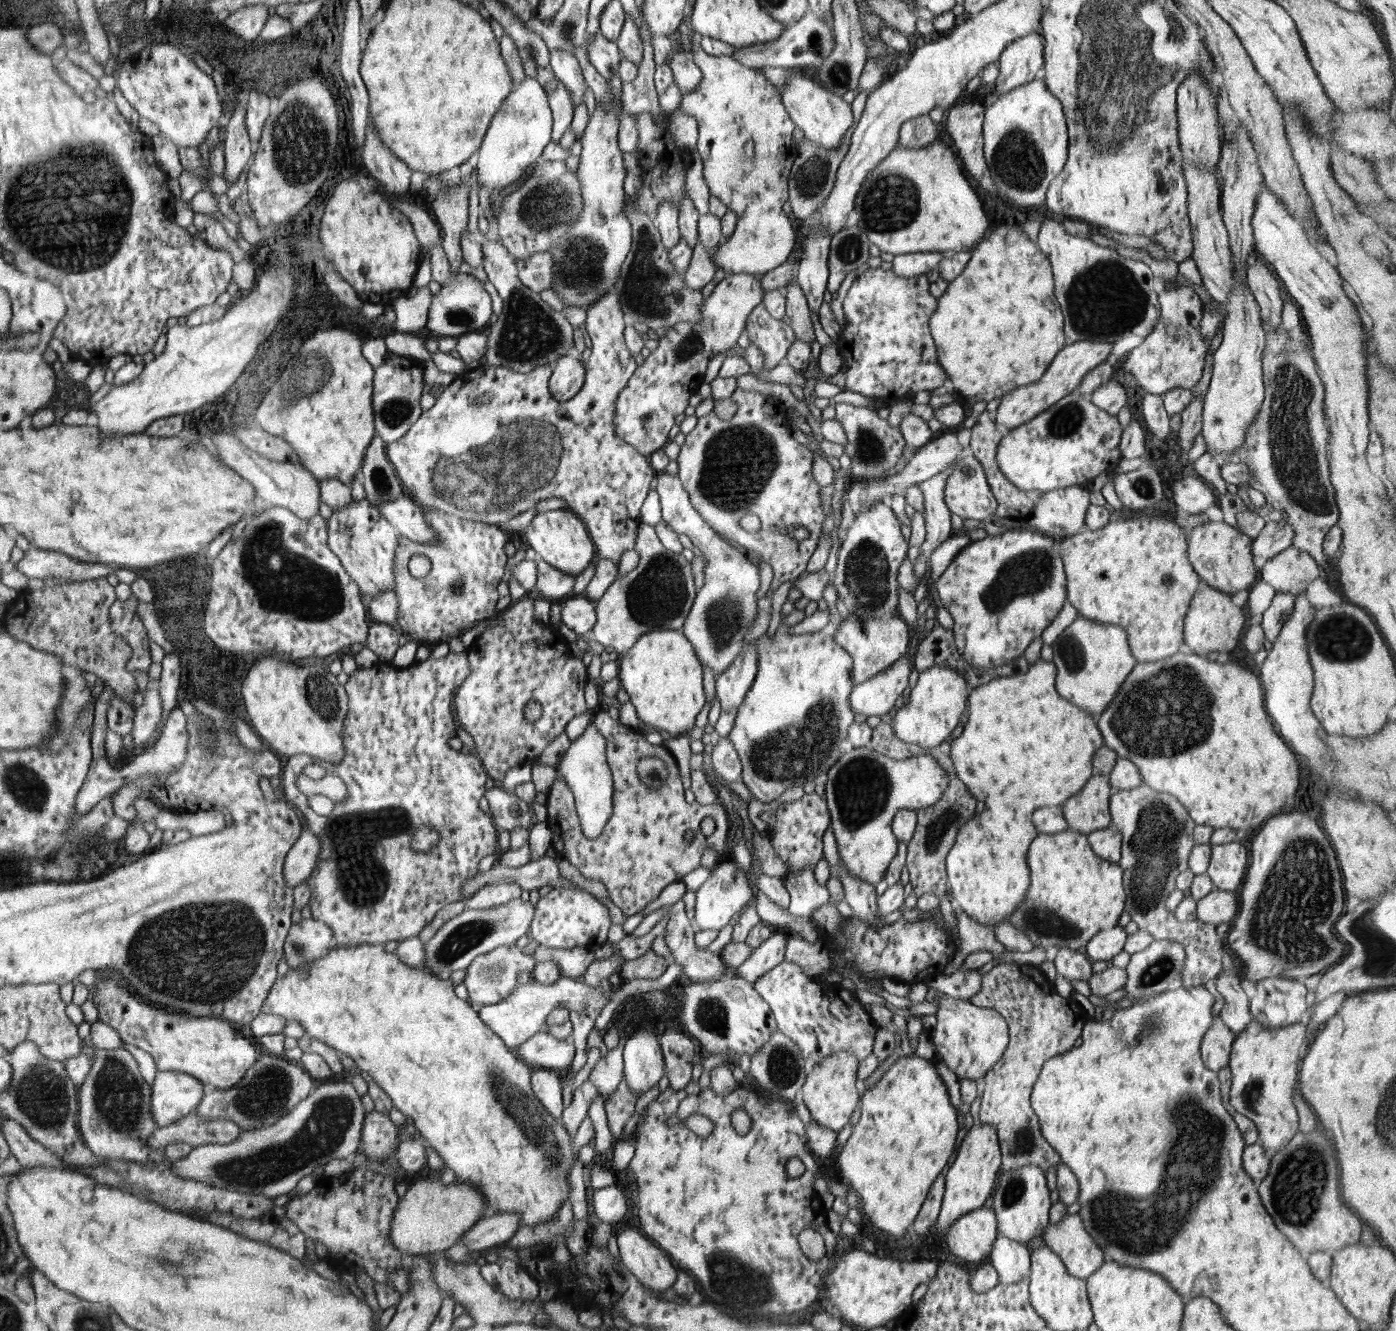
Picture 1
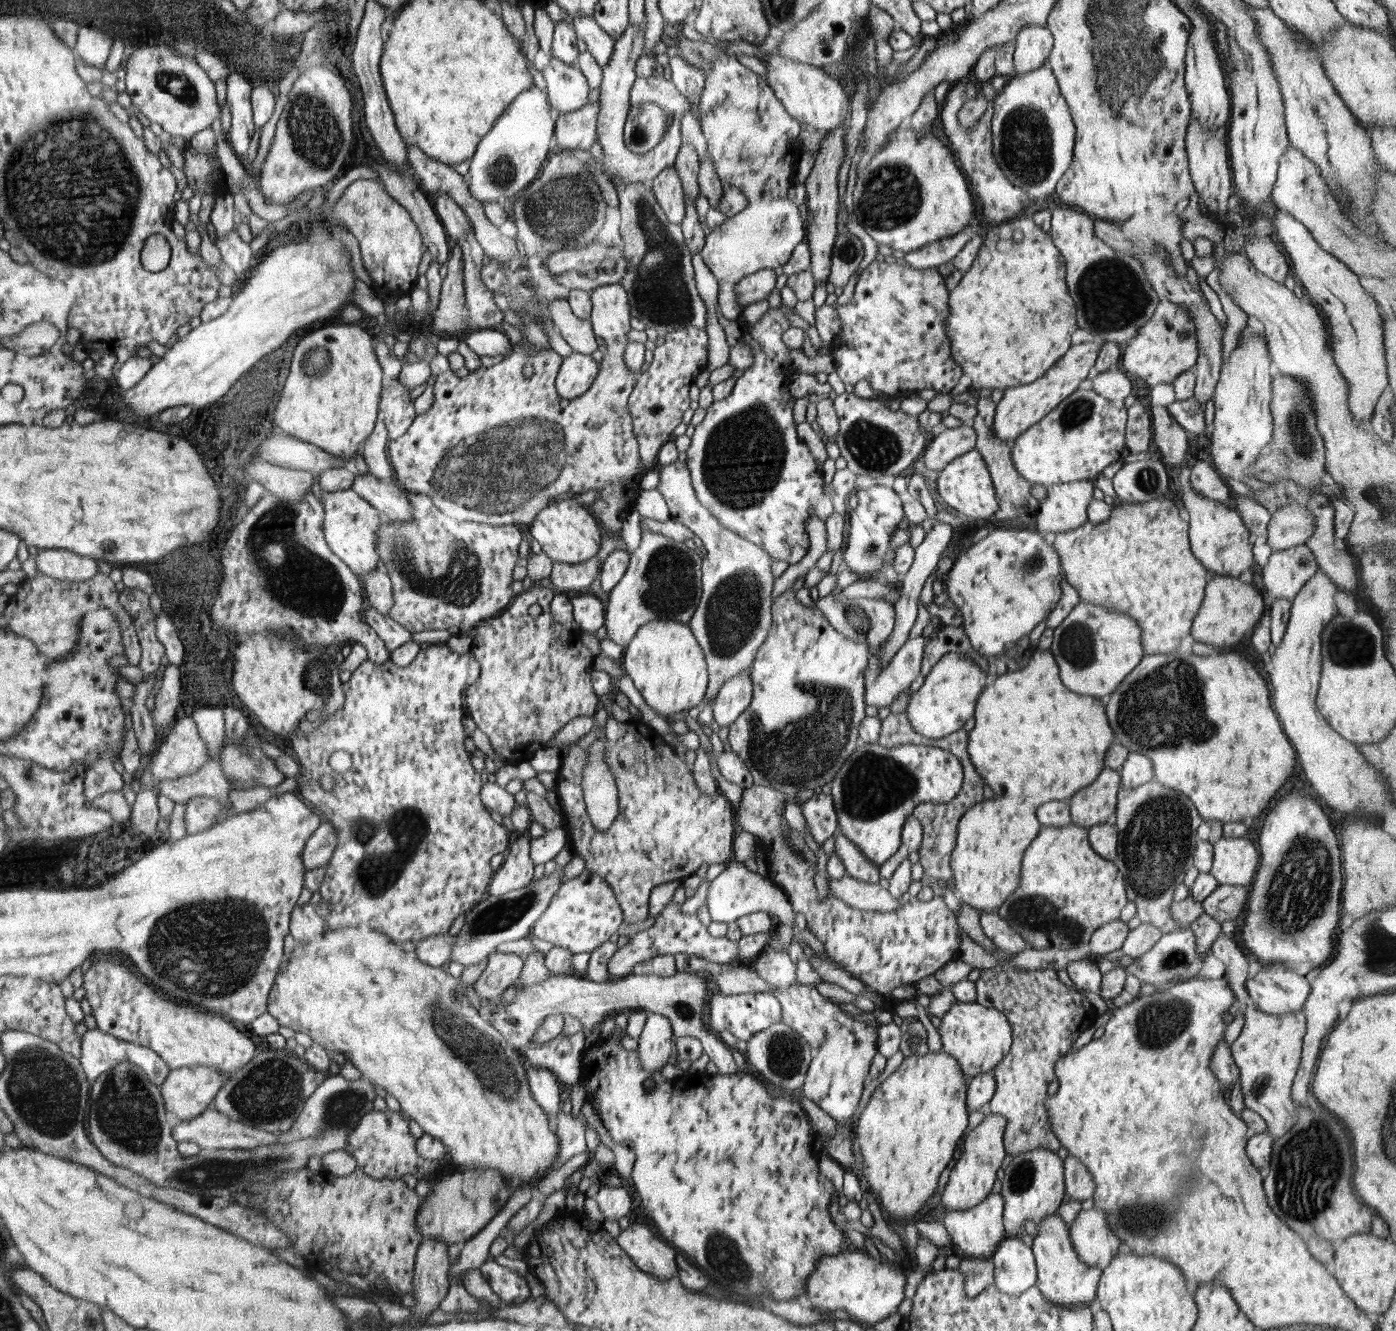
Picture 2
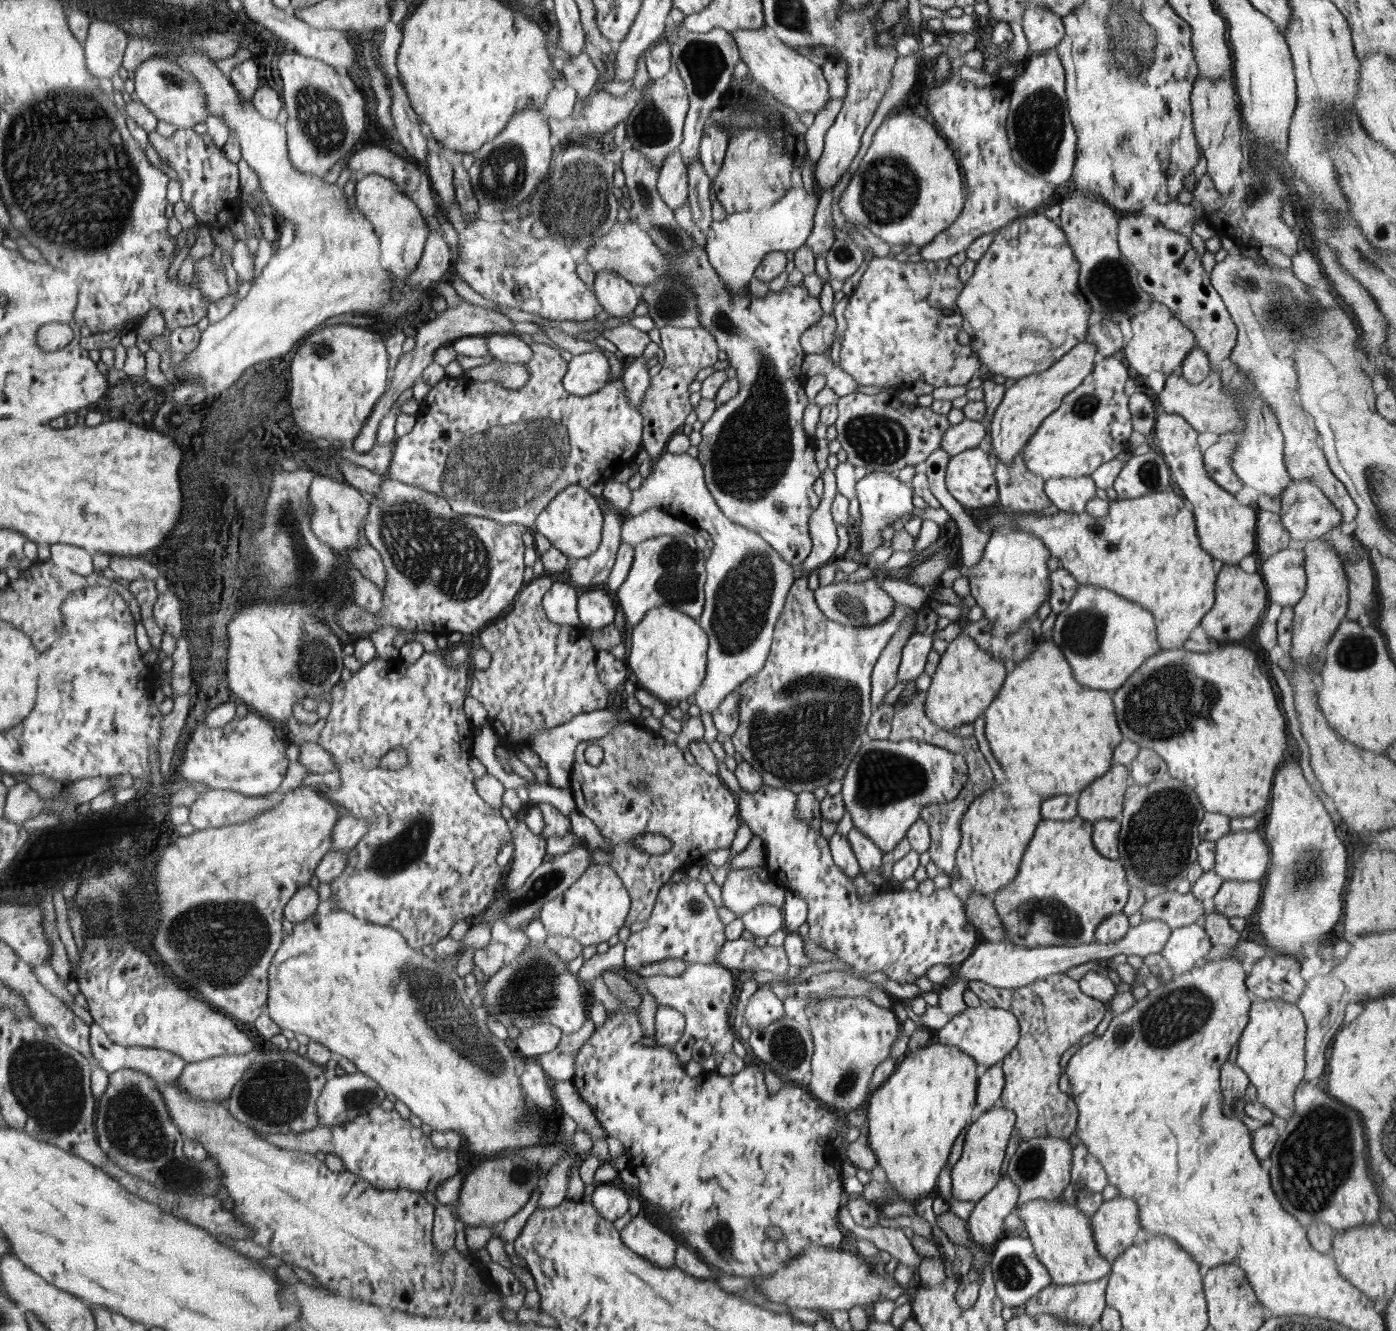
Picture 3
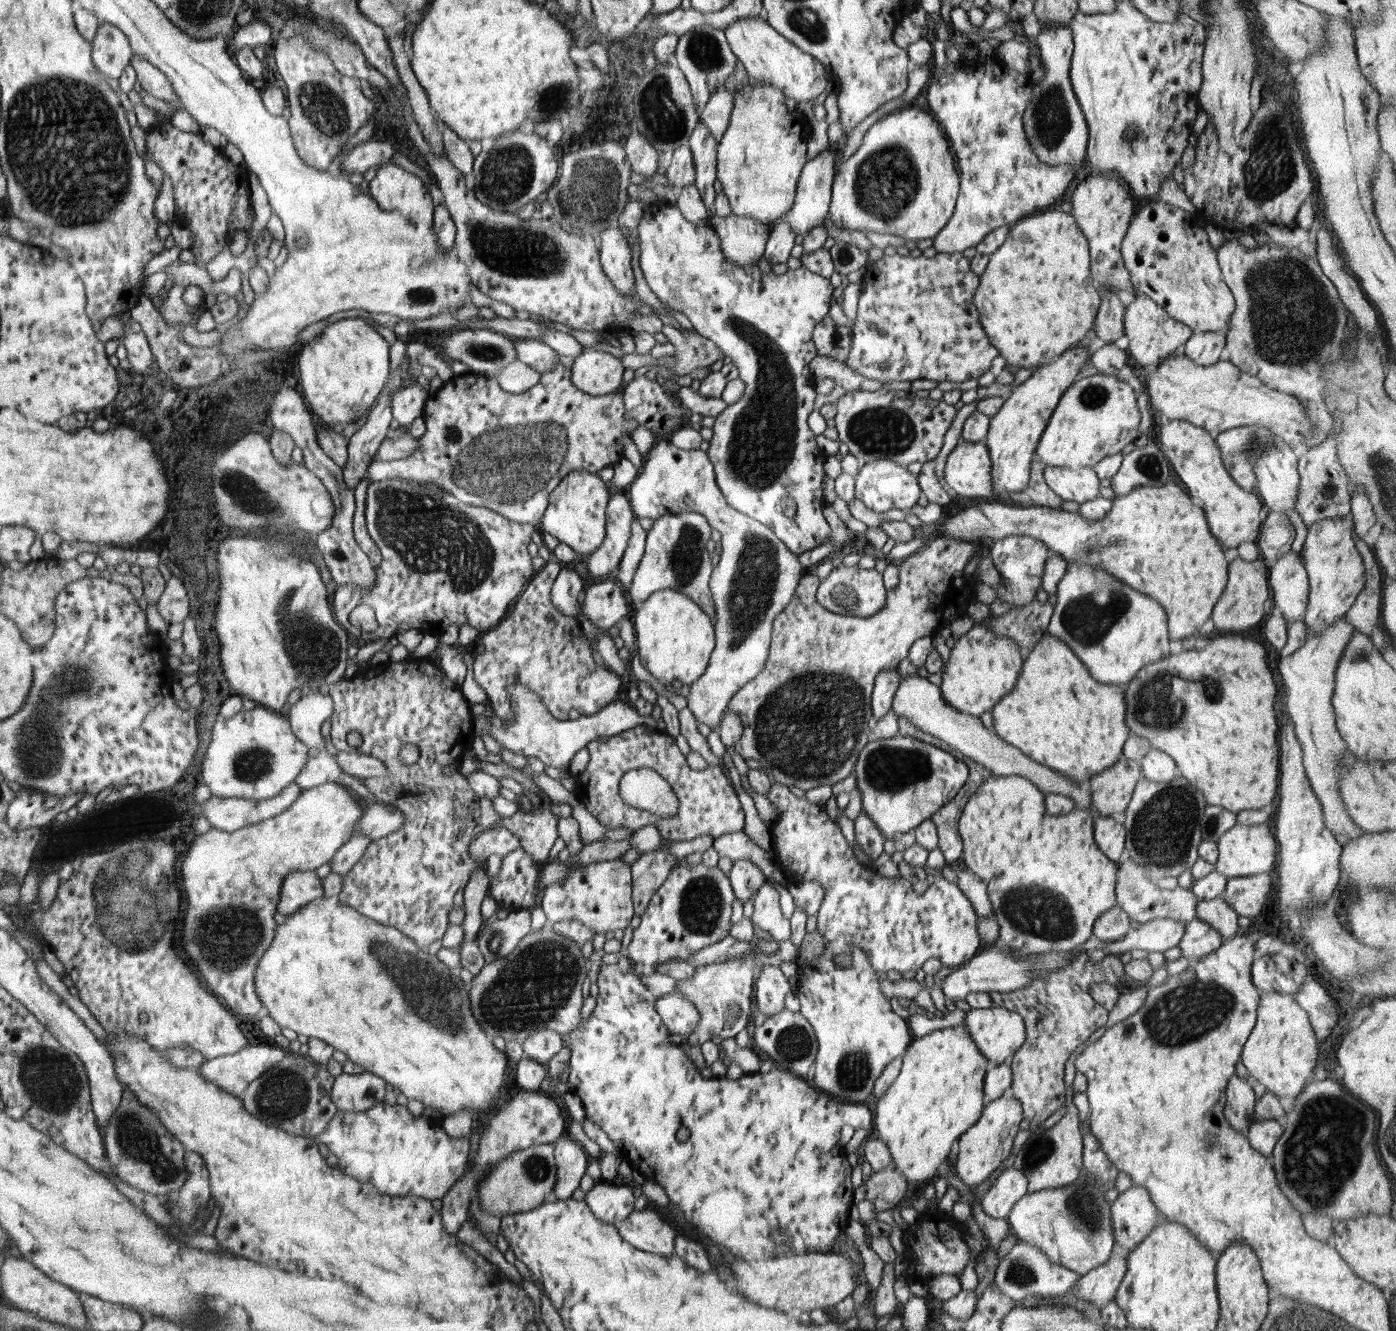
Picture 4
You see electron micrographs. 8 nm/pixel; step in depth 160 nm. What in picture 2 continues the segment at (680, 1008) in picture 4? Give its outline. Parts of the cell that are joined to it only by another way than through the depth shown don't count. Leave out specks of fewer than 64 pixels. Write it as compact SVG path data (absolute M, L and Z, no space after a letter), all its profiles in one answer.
M648 1012L646 1024L638 1038L639 1045L636 1049L644 1070L662 1070L674 1051L673 1038L675 1034L671 1020L664 1015Z

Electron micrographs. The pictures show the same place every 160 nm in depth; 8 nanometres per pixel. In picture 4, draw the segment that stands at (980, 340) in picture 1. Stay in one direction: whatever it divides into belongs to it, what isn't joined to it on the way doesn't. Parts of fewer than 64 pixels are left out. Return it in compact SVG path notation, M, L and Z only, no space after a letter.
M1057 206L1024 217L1012 225L1004 244L989 255L973 301L980 311L990 344L998 348L1000 359L1011 366L1027 369L1046 365L1054 356L1060 357L1082 341L1095 326L1101 298L1091 277L1088 239L1076 219Z

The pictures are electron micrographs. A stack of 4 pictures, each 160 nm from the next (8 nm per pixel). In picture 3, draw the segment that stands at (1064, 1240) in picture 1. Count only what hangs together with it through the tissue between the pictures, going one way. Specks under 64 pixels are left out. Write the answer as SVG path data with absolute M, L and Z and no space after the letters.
M1120 1195L1104 1201L1091 1216L1091 1223L1097 1249L1109 1263L1140 1239L1143 1228L1137 1202Z

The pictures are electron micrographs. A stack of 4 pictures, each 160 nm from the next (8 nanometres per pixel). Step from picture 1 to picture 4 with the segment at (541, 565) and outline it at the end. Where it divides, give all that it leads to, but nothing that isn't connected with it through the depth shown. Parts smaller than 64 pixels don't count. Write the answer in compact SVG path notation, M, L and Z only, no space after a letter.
M625 490L610 498L606 511L605 539L587 561L591 576L600 578L619 569L635 518Z

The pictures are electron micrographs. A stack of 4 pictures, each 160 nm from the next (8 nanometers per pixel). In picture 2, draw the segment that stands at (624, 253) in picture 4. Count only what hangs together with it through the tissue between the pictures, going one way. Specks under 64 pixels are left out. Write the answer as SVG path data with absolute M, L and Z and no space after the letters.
M610 283L596 287L591 294L591 301L593 302L593 309L590 320L592 321L593 331L596 336L600 336L604 340L606 353L603 354L602 362L598 365L600 366L600 371L598 371L598 377L594 379L590 390L586 391L582 396L573 399L562 396L556 390L556 379L558 379L560 367L564 363L564 356L560 356L555 349L546 350L544 348L544 350L540 350L540 354L534 354L532 356L533 375L531 378L526 378L521 371L525 364L522 357L530 355L528 344L516 345L516 350L512 350L506 360L502 360L499 364L494 364L494 366L489 368L480 367L478 370L470 372L466 378L459 379L451 370L438 375L436 382L434 382L434 404L432 404L430 410L424 412L421 416L417 416L413 424L402 436L388 443L388 454L390 454L390 462L392 462L394 467L394 474L396 474L398 479L399 487L412 494L428 495L437 503L441 510L453 515L458 520L476 521L479 523L488 522L488 524L496 526L504 526L506 524L517 526L527 524L530 526L536 515L539 515L543 508L548 508L548 505L552 504L552 500L556 500L556 496L567 492L580 494L594 490L597 494L597 499L601 498L608 504L607 511L600 514L596 514L592 507L589 508L589 511L600 522L599 526L602 528L603 533L612 532L612 534L616 534L616 532L621 532L623 520L628 516L628 512L634 508L637 495L642 492L640 484L643 476L648 470L652 470L655 467L646 466L641 462L639 457L640 444L634 436L632 416L630 416L628 408L628 399L636 385L638 375L630 373L630 369L624 363L625 349L628 344L627 334L631 329L631 312L627 292L620 283Z

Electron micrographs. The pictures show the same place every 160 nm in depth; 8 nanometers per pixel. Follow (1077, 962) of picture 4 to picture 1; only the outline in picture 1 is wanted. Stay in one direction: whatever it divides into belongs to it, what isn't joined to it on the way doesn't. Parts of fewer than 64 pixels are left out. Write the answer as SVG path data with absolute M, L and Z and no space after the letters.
M1028 964L996 965L981 976L981 989L969 1000L976 1006L990 1007L999 1012L1009 1026L1009 1045L1002 1058L984 1076L986 1086L981 1099L979 1122L997 1128L1003 1172L1030 1163L1037 1164L1037 1167L1046 1172L1050 1166L1058 1166L1061 1158L1043 1137L1039 1118L1031 1107L1030 1096L1044 1063L1053 1056L1067 1053L1074 1047L1076 1039L1083 1034L1083 1024L1090 1020L1090 1017L1077 1001L1070 997L1060 996L1056 992L1055 985L1046 978L1042 970L1032 968Z

